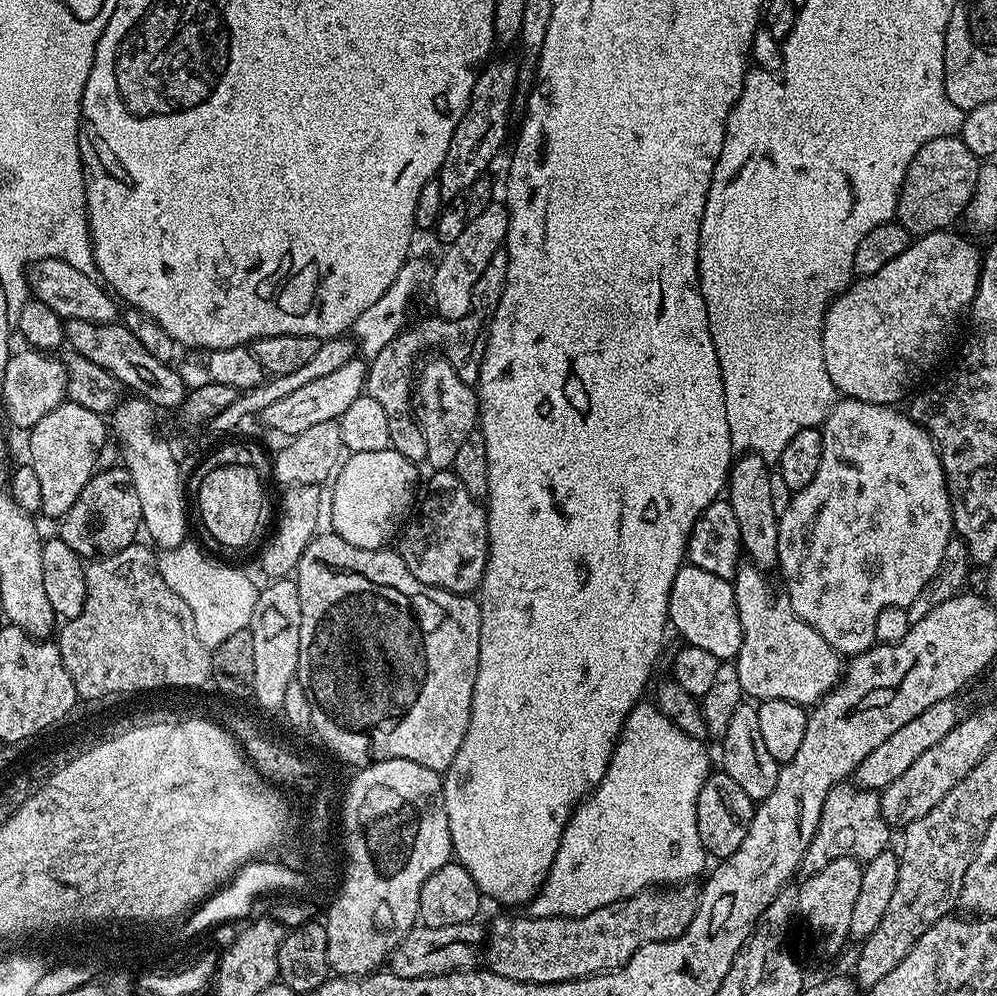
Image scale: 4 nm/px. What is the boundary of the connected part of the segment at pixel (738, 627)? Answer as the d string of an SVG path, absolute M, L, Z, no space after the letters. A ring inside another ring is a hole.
M685 563L674 578L674 586L670 586L670 602L668 603L668 622L678 635L684 639L685 645L693 644L698 650L706 650L714 654L721 662L735 661L742 646L742 622L738 622L738 606L734 602L732 580L723 580L707 570L702 570L692 563Z

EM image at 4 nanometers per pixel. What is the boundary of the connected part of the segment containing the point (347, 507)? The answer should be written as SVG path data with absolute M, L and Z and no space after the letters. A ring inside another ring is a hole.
M392 447L351 453L341 463L332 487L331 531L342 537L350 546L366 550L384 548L387 540L397 535L406 517L413 511L412 471L410 458L398 454Z

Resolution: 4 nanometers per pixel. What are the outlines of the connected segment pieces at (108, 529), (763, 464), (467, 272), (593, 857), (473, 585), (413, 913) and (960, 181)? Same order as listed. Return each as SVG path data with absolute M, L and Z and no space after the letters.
M123 466L97 471L82 486L78 502L59 521L58 538L81 558L103 558L137 543L142 532L142 502L134 490L128 469Z
M740 454L732 461L731 468L728 469L728 483L726 485L726 499L734 510L734 518L738 518L738 534L740 535L740 547L743 555L748 556L753 565L761 570L775 569L779 565L778 558L778 526L780 517L774 510L774 501L770 499L770 478L773 473L770 471L769 461L760 456L751 454Z
M495 202L478 218L469 220L462 234L458 234L458 238L454 238L454 242L443 249L444 257L435 261L430 283L437 317L455 321L470 311L475 282L482 278L482 270L486 270L490 258L494 258L494 254L505 247L507 238L508 210L503 203Z
M641 702L633 708L626 718L624 729L620 731L616 741L616 748L612 752L612 760L608 763L608 773L602 782L591 789L590 795L577 807L568 825L564 828L562 842L558 846L558 854L548 871L548 878L544 887L540 889L539 903L548 904L547 911L553 916L585 916L602 906L610 906L619 900L629 900L634 894L645 891L649 887L648 872L664 872L668 864L700 864L706 860L706 853L702 846L702 838L698 838L698 822L696 821L696 803L698 794L702 790L704 780L710 775L708 768L708 752L703 748L701 741L687 736L675 722L664 716L655 703Z
M436 470L424 484L424 497L419 497L414 511L407 517L402 531L399 533L398 551L402 562L418 578L418 582L426 582L426 586L438 586L448 592L472 594L479 589L486 562L488 561L488 513L485 505L477 497L462 486L462 482L451 470Z
M406 758L377 760L357 772L360 773L349 782L348 789L343 789L338 804L338 824L344 827L342 879L328 908L328 920L323 921L330 969L336 976L349 978L370 976L389 963L392 951L411 928L417 927L418 898L426 878L449 864L454 856L441 773L426 770L426 766Z
M959 135L927 140L906 170L895 219L913 237L951 229L955 225L952 223L961 219L964 207L974 194L980 165L981 161L966 147L966 142L960 140Z

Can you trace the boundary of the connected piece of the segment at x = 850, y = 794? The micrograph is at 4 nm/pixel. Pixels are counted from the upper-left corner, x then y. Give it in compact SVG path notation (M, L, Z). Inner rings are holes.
M852 782L835 784L830 794L826 794L820 821L806 854L800 859L799 871L804 876L813 876L838 858L854 858L861 862L872 860L889 847L888 832L890 826L880 809L879 791Z

